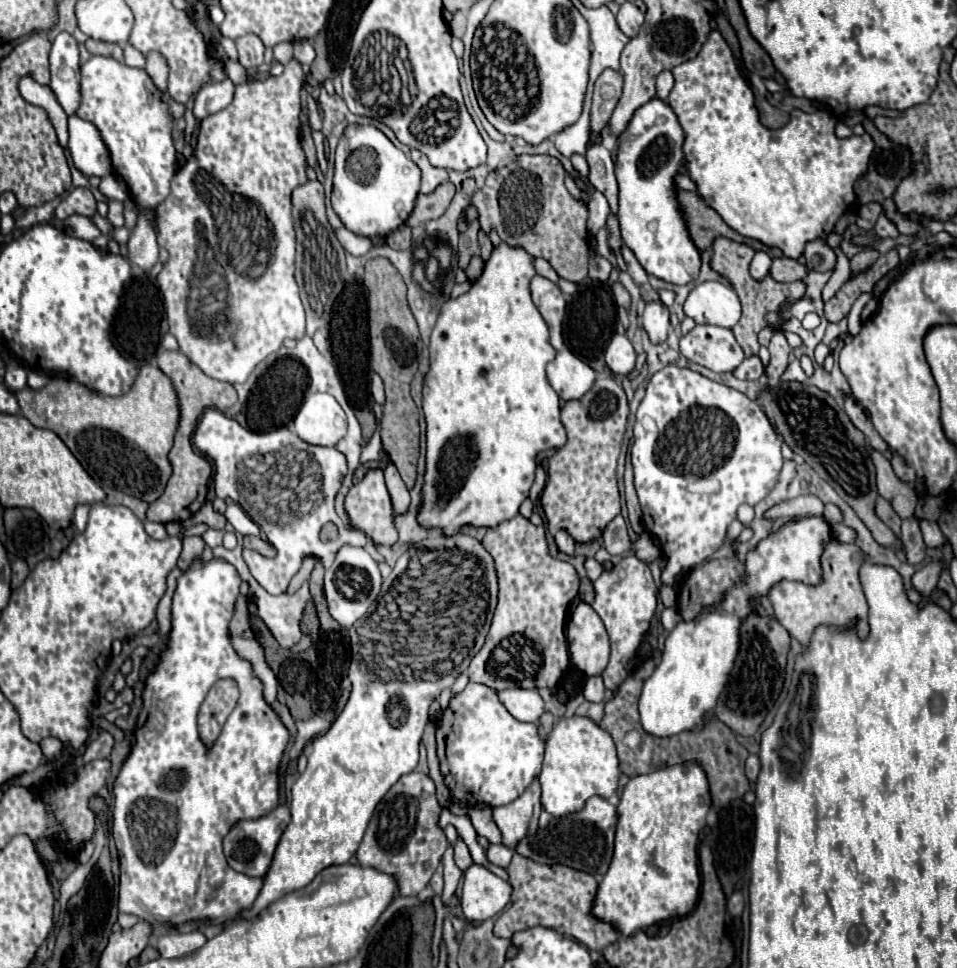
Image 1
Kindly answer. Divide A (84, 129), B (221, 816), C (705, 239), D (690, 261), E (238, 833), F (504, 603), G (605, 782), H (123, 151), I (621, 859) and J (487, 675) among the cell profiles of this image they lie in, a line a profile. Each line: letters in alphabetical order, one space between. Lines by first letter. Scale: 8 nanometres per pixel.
A
B
C
D
E
F J
G
H
I

